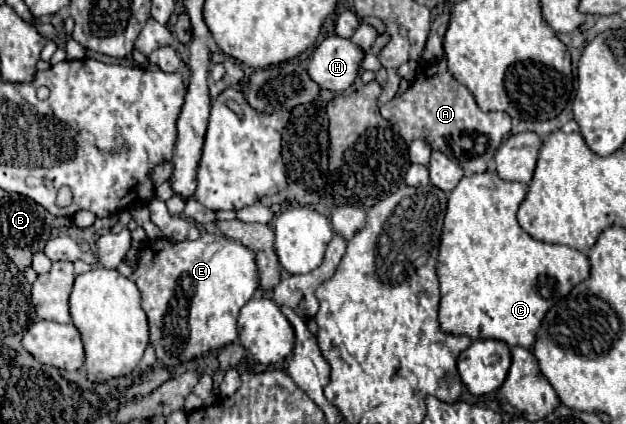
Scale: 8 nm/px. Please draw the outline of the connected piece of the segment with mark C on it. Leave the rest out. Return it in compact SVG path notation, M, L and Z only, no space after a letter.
M486 170L482 174L464 176L448 198L448 210L444 218L438 278L440 278L440 328L448 334L466 334L472 340L494 338L508 346L530 348L536 342L536 332L546 312L564 298L574 286L590 276L590 260L580 250L546 244L526 234L516 218L520 204L524 202L528 188L520 182L502 180L496 172Z

